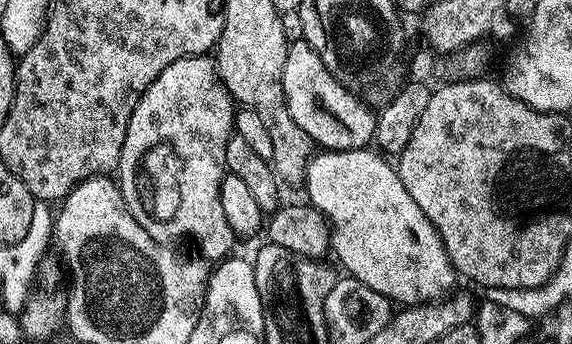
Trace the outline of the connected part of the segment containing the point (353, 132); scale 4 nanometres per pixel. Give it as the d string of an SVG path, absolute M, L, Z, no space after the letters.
M294 40L288 45L286 66L282 70L282 86L290 118L310 134L313 145L334 152L351 148L367 148L376 135L376 116L355 95L353 89L332 79L330 70L318 58L309 41Z

